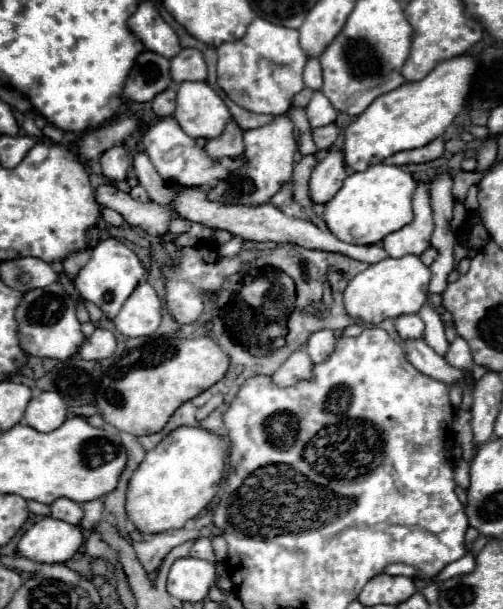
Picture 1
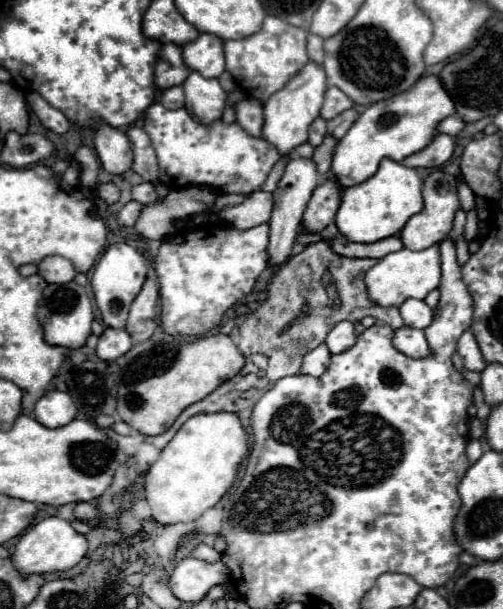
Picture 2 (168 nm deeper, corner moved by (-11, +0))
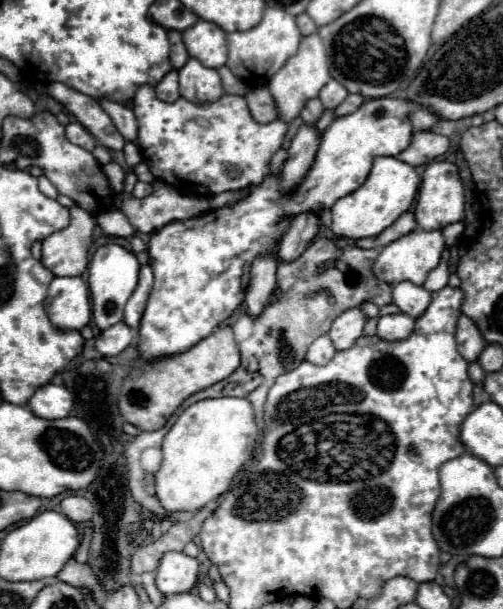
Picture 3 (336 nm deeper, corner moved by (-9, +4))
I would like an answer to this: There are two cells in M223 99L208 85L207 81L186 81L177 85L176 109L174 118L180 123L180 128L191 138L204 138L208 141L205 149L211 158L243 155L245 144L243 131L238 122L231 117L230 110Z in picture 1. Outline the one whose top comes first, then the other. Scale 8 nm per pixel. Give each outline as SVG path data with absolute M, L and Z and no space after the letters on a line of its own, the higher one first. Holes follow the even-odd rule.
M186 81L177 85L174 118L191 138L218 138L231 119L223 99L207 81Z
M231 117L224 127L224 132L218 138L213 138L205 144L207 154L211 155L211 158L224 156L235 158L235 156L243 155L245 150L243 131L238 125L238 122Z

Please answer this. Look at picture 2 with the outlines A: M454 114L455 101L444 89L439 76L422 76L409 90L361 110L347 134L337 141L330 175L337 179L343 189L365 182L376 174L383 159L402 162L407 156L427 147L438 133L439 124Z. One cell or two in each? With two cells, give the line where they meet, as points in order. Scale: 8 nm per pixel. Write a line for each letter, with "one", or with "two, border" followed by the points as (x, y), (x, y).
A: one

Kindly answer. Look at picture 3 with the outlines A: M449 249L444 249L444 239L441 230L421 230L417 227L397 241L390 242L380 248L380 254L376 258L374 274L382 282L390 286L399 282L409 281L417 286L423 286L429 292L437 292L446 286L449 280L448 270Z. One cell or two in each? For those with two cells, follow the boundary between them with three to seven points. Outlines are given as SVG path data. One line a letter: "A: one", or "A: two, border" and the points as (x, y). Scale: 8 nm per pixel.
A: two, border (443, 248), (437, 265), (421, 284)

